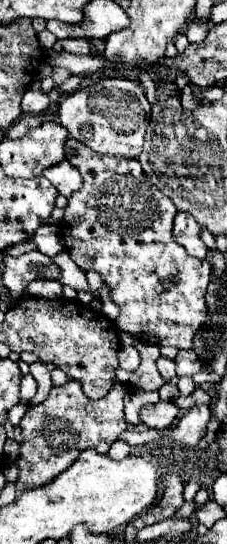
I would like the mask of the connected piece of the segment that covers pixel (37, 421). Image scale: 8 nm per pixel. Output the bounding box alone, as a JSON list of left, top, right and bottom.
[16,380,128,498]

